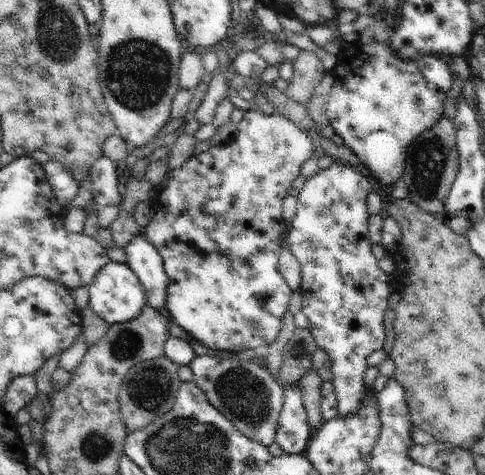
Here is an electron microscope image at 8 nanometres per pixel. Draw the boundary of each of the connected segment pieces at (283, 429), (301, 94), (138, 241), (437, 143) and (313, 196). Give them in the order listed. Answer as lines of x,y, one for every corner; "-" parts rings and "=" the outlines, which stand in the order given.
295,384
294,388
285,388
285,403
279,416
275,440
287,455
302,455
309,443
311,426
307,419
307,412
301,395
301,385
=
300,49
298,57
291,63
293,77
289,80
286,94
292,100
306,105
326,70
316,53
304,49
=
144,234
137,235
127,244
126,264
136,274
145,288
146,302
152,308
167,313
166,299
169,285
163,267
163,258
=
442,117
430,130
412,141
401,178
408,186
408,199
422,210
430,214
443,214
446,218
445,204
458,171
457,128
450,119
=
333,162
304,183
297,196
295,218
286,231
288,246
301,264
302,311
308,317
309,329
317,345
327,352
332,362
336,408
342,417
351,417
361,409
368,389
364,384
366,358
384,346
384,312
388,308
388,297
395,290
392,277
378,267
379,260
370,250
372,243
367,224
371,216
366,209
366,198
373,191
373,185
367,174
356,172
350,164

